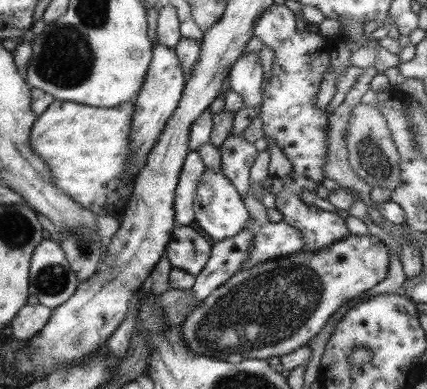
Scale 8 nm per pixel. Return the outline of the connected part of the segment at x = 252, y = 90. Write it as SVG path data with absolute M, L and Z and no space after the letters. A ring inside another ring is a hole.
M253 49L242 53L227 74L229 89L243 98L243 107L233 116L231 134L241 134L250 121L256 117L256 106L261 104L259 92L262 80L262 66Z

